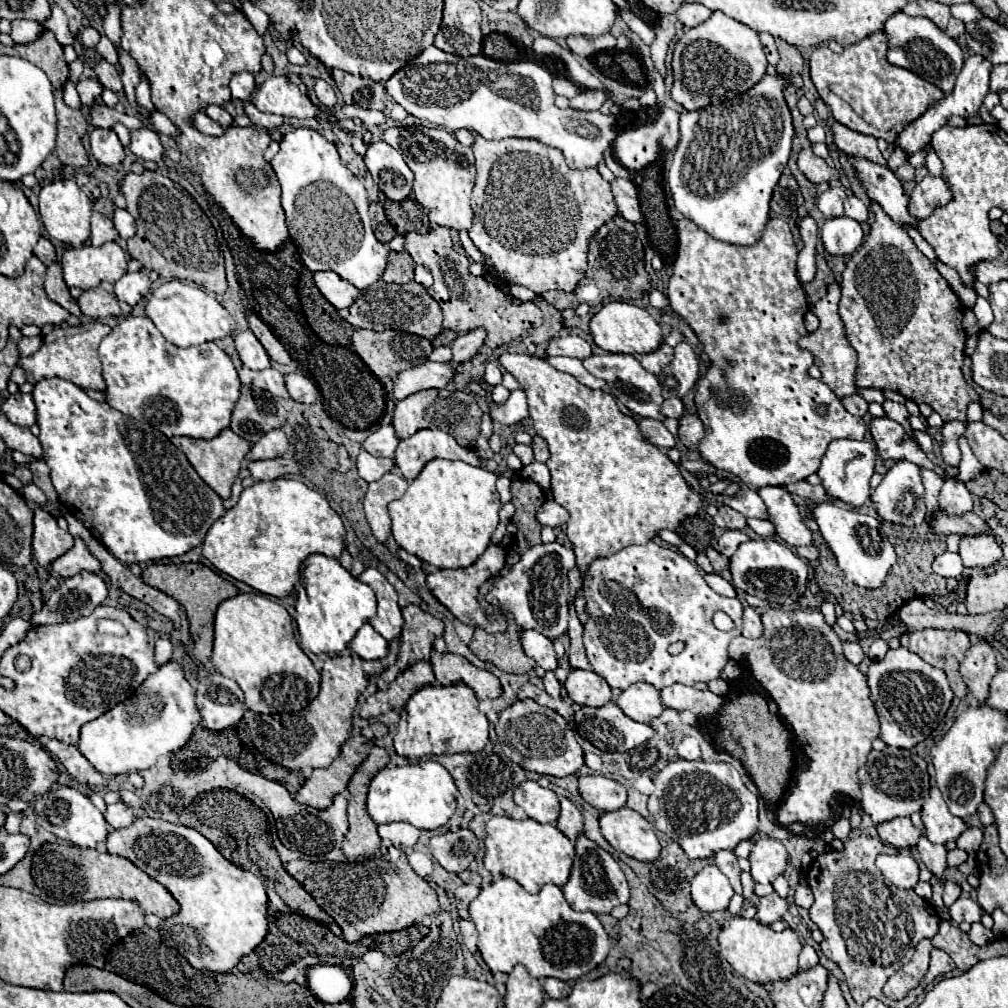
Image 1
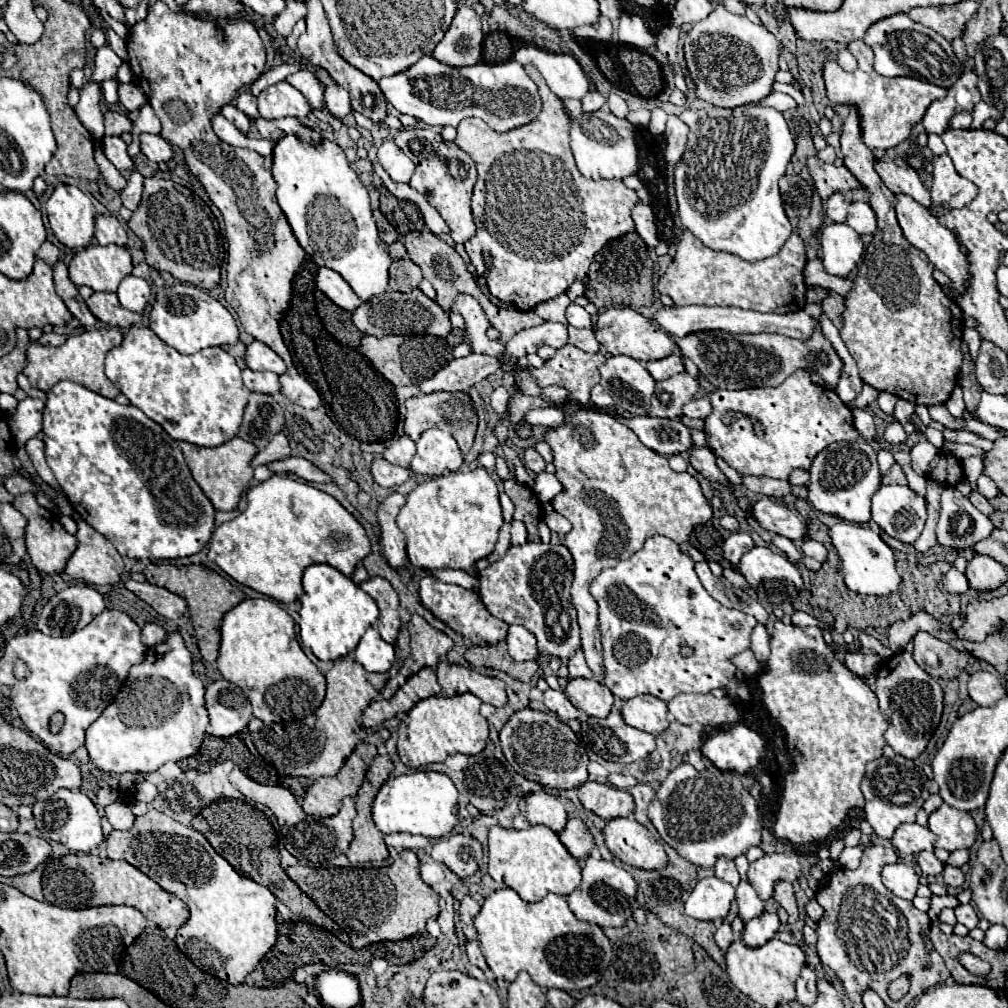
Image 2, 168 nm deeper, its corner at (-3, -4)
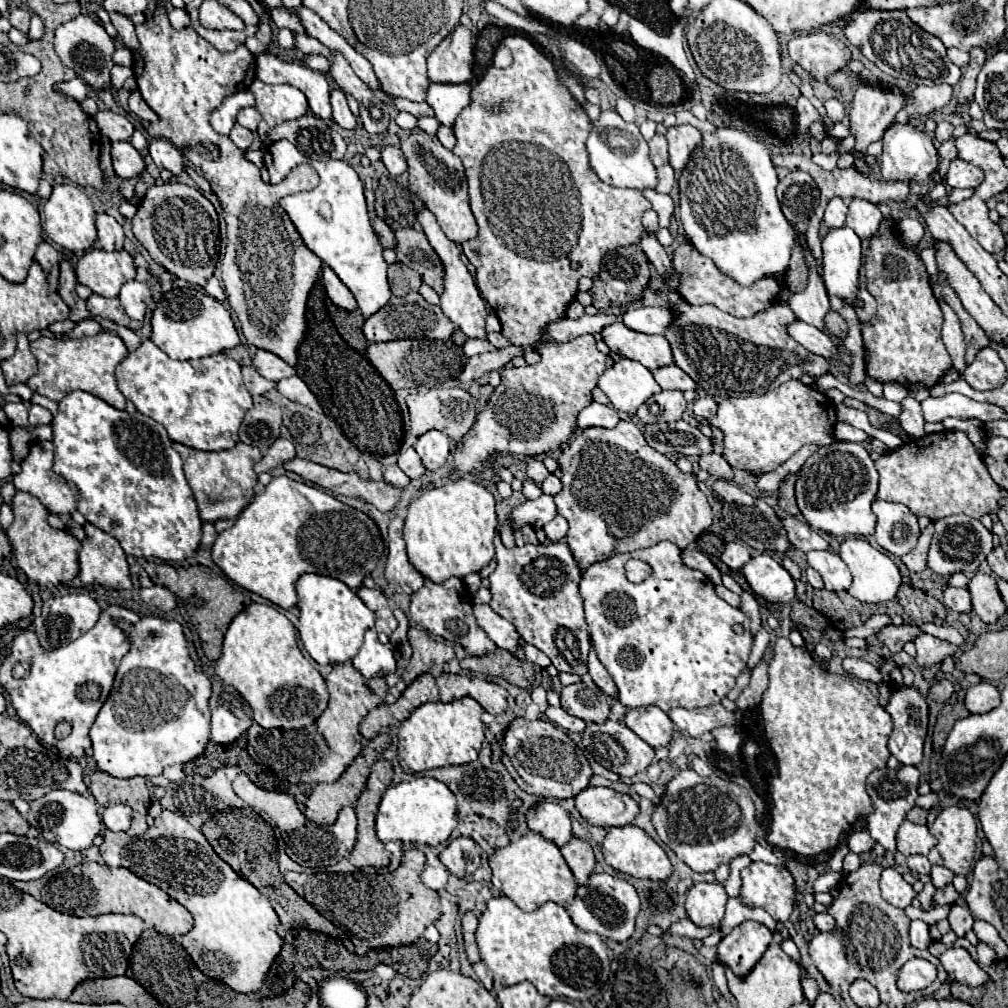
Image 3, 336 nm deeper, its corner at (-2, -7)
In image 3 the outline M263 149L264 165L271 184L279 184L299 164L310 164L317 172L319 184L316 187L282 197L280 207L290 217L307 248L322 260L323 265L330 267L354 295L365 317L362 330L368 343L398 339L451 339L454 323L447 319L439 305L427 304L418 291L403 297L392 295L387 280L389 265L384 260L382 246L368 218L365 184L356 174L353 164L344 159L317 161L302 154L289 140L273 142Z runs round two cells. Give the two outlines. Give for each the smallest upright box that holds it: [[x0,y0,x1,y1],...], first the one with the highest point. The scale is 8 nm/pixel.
[[263,140,393,317],[363,291,454,343]]

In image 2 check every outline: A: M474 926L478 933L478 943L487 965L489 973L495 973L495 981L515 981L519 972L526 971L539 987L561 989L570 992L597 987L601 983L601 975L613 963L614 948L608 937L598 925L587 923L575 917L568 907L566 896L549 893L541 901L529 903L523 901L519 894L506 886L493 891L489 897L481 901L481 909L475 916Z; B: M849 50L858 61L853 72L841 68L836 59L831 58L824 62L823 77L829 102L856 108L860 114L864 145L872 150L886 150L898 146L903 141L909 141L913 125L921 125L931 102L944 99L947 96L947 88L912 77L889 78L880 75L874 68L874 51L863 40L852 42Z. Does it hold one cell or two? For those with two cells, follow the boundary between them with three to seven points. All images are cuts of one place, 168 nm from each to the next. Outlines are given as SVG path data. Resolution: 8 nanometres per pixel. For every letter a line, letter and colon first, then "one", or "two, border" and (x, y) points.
A: one
B: one

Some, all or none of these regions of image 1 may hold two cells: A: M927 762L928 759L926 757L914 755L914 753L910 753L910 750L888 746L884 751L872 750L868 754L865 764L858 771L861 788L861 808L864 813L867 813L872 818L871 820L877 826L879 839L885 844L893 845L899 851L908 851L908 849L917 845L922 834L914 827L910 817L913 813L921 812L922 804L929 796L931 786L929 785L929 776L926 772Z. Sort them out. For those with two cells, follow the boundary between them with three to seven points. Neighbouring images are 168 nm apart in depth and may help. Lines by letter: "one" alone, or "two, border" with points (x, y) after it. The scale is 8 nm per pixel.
A: two, border (909, 817), (896, 816), (890, 820), (879, 822), (876, 825)

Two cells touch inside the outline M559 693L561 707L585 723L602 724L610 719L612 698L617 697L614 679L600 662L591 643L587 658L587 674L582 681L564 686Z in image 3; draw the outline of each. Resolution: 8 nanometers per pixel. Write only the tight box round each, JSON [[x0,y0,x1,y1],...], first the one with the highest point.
[[587,643,617,698],[561,673,612,724]]

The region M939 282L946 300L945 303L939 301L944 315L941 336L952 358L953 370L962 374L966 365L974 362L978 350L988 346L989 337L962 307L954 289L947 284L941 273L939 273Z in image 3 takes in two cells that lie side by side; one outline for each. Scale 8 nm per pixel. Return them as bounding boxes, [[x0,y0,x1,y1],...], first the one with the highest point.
[[939,273,989,365],[939,301,967,374]]

